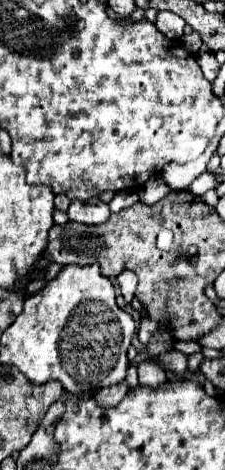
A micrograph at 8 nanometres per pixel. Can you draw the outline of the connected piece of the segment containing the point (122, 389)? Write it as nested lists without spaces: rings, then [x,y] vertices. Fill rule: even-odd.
[[[121,381],[121,383],[117,383],[117,385],[113,385],[113,387],[105,387],[105,389],[99,389],[95,395],[93,395],[93,399],[101,405],[101,407],[115,407],[125,395],[127,395],[127,383],[125,381]]]

